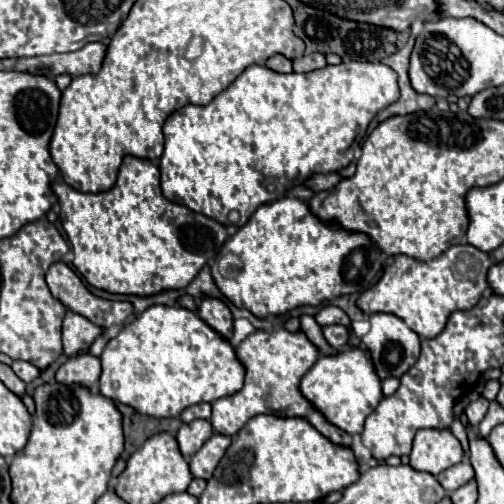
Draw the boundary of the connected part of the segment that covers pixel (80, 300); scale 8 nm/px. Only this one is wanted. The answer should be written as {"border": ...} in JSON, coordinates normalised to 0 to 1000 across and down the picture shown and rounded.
{"border":[[[109,520],[93,536],[93,563],[101,583],[137,615],[169,627],[200,651],[244,643],[264,623],[264,603],[252,595],[208,595],[181,583],[129,520]]]}

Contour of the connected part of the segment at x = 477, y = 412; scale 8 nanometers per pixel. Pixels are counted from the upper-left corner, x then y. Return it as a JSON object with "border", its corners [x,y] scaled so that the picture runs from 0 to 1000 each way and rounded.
{"border":[[[958,786],[946,790],[946,794],[938,794],[938,798],[931,798],[931,806],[923,810],[923,821],[927,821],[931,841],[935,841],[935,845],[946,845],[946,841],[958,833],[966,810],[970,810],[970,798],[966,798]]]}

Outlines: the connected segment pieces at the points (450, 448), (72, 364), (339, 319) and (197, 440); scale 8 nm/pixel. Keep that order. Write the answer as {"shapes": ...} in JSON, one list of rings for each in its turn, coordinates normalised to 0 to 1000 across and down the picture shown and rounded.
{"shapes":[[[[839,849],[823,861],[815,893],[815,925],[835,937],[871,940],[919,913],[919,889],[895,853]]],[[[161,698],[153,706],[133,710],[109,742],[109,750],[125,762],[169,762],[169,766],[188,762],[196,746],[200,746],[200,718],[192,706],[181,706],[177,698]]],[[[641,607],[625,623],[625,635],[633,639],[633,647],[649,647],[649,643],[685,643],[685,647],[692,647],[696,643],[692,627],[673,607]]],[[[383,833],[375,841],[363,841],[351,857],[351,877],[359,889],[359,901],[367,909],[383,905],[383,897],[391,897],[391,889],[399,889],[399,881],[407,881],[407,873],[415,873],[415,865],[423,865],[423,845],[415,833]]]]}

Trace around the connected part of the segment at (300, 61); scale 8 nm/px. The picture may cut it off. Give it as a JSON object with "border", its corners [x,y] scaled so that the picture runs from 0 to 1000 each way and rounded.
{"border":[[[625,103],[625,107],[609,107],[609,111],[597,111],[597,115],[585,115],[581,119],[581,139],[585,143],[617,143],[617,139],[641,135],[645,127],[649,127],[645,111]]]}

